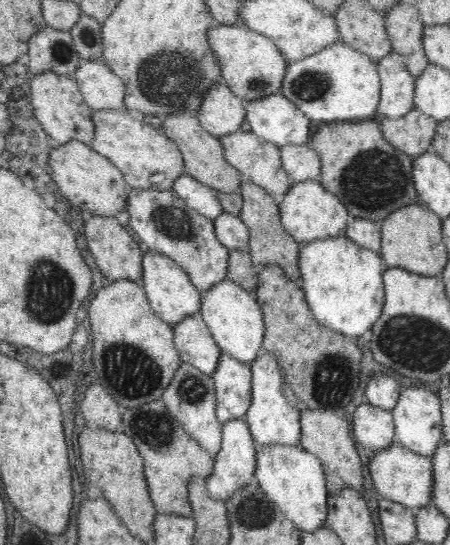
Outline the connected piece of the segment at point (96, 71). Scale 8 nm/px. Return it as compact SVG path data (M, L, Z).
M102 60L81 62L72 77L74 77L80 93L92 111L99 108L114 110L125 109L123 107L122 80Z

